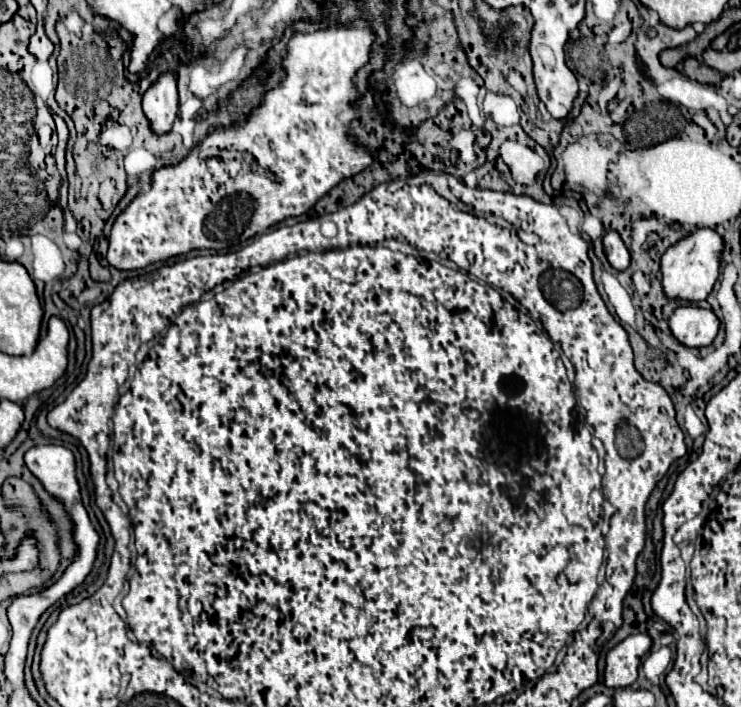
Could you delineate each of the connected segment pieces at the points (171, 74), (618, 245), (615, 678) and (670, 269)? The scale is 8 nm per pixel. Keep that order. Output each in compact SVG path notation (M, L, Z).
M167 70L143 94L143 110L157 134L165 134L173 128L177 116L177 102L177 72Z
M611 230L605 234L603 238L603 246L605 246L605 254L609 258L609 264L615 268L615 270L625 270L629 268L629 262L631 262L631 254L627 250L627 246L623 244L621 236Z
M633 634L617 644L607 654L605 668L605 686L609 688L625 688L637 680L637 670L643 654L649 652L653 640L649 634Z
M697 228L689 236L669 246L665 254L661 256L661 274L663 274L665 294L669 298L683 298L689 302L705 300L707 294L713 290L713 284L719 276L723 250L725 250L725 242L721 234L711 228Z

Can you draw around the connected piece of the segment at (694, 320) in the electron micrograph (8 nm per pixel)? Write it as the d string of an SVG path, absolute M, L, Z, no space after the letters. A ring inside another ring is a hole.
M679 306L669 318L669 326L673 336L687 348L709 346L719 332L719 318L699 306Z

